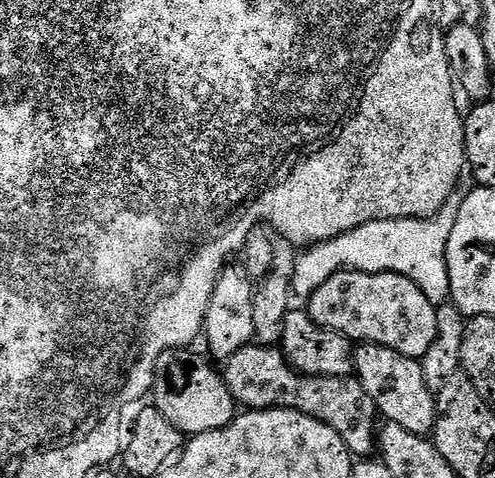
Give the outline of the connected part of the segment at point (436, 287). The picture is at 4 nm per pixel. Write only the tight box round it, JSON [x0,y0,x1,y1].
[291,192,465,304]

